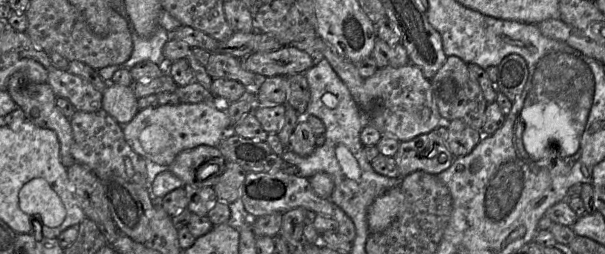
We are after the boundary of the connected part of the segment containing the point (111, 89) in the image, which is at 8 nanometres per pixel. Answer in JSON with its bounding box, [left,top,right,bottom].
[102,82,138,125]

